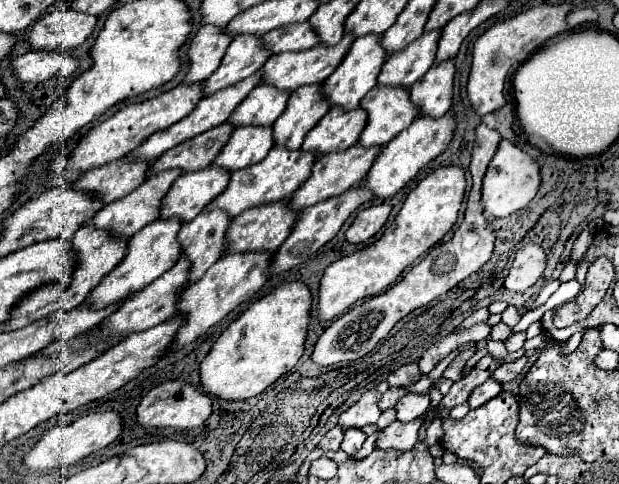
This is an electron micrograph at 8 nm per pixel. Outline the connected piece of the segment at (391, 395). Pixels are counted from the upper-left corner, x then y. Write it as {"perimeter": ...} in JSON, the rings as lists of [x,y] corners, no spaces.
{"perimeter":[[[388,388],[384,394],[382,394],[382,398],[380,398],[380,410],[388,410],[388,408],[394,408],[396,406],[396,402],[404,396],[406,392],[404,392],[404,388]]]}

